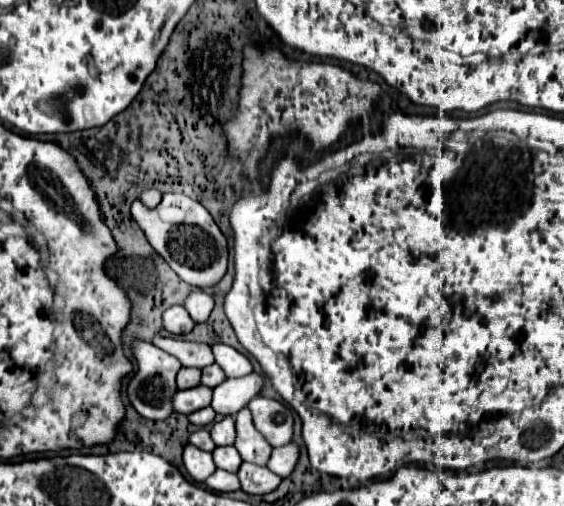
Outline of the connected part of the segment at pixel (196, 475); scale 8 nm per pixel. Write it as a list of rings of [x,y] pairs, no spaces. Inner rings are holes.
[[[186,445],[184,447],[182,459],[184,459],[184,467],[186,467],[188,475],[194,481],[198,481],[198,483],[206,481],[216,471],[212,455],[206,453],[206,451],[202,451],[202,449],[198,449],[198,447],[194,447],[194,445]]]

